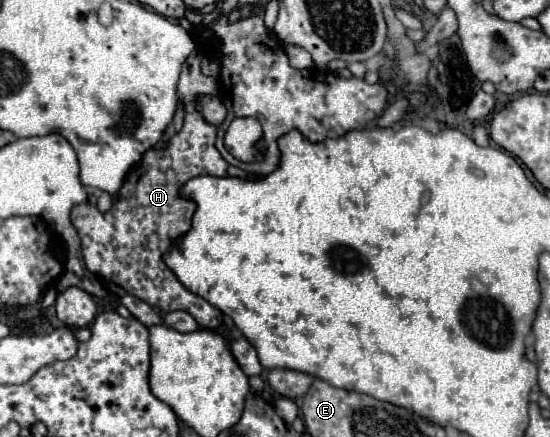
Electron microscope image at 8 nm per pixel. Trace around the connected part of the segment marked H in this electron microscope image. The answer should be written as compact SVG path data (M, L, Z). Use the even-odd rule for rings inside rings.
M202 53L198 55L190 55L182 67L182 73L180 73L180 81L178 81L178 95L182 99L182 103L186 105L186 117L184 117L184 123L186 127L182 129L182 133L176 133L174 137L170 137L166 141L164 147L160 149L150 149L144 159L142 159L142 175L138 177L138 181L126 181L118 193L118 201L112 205L112 209L108 213L98 213L96 211L96 197L90 195L90 203L82 203L82 205L76 205L72 209L72 225L76 227L78 231L78 237L82 241L82 257L84 257L84 265L90 273L98 275L102 281L104 281L104 287L116 295L116 297L122 297L126 293L146 301L148 305L152 307L158 307L162 313L170 313L170 311L186 311L190 313L198 325L202 329L216 329L220 323L222 323L222 313L212 307L208 301L200 299L198 295L194 295L192 291L186 291L186 287L178 281L178 277L172 273L172 269L164 263L164 253L168 253L176 241L190 229L192 225L192 215L196 211L196 203L194 201L186 201L182 195L180 195L180 187L192 179L192 177L198 177L198 175L216 175L216 177L224 177L226 175L226 169L228 169L228 163L222 159L222 155L218 153L218 149L214 147L214 139L216 139L216 127L206 123L202 113L196 111L196 103L198 99L192 95L192 97L182 97L182 85L218 85L218 79L216 77L206 77L200 73L200 59L202 59Z

